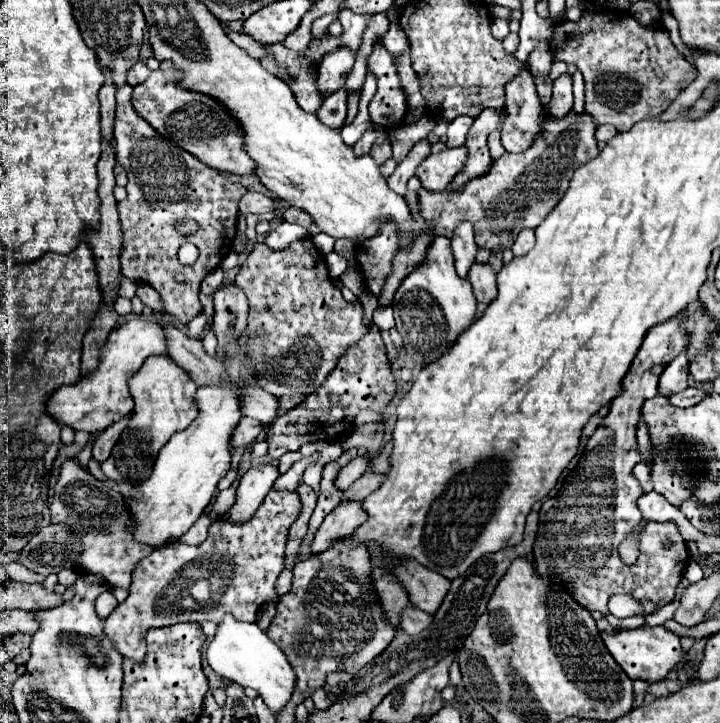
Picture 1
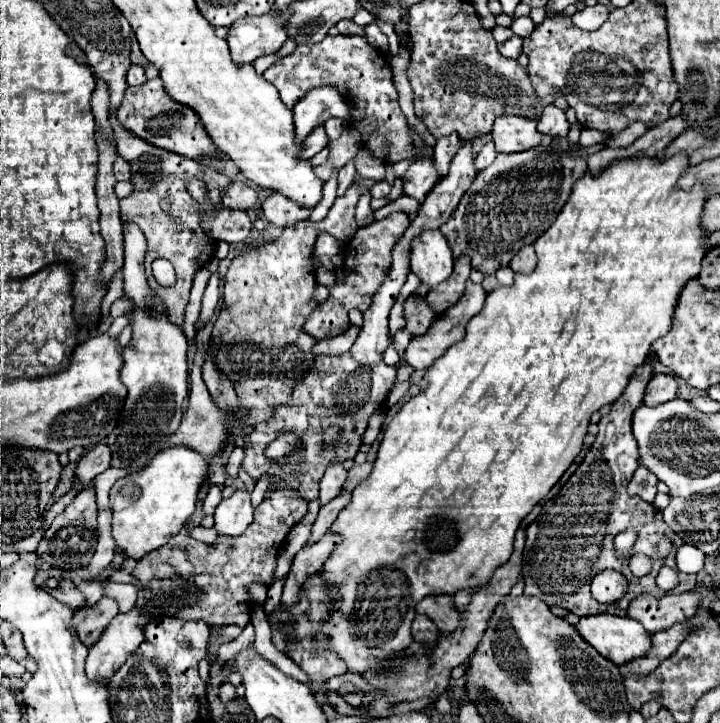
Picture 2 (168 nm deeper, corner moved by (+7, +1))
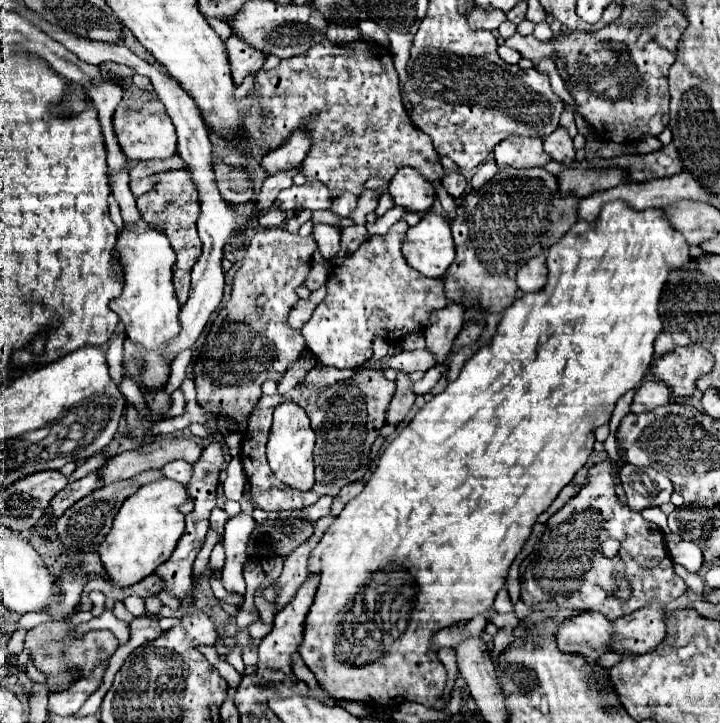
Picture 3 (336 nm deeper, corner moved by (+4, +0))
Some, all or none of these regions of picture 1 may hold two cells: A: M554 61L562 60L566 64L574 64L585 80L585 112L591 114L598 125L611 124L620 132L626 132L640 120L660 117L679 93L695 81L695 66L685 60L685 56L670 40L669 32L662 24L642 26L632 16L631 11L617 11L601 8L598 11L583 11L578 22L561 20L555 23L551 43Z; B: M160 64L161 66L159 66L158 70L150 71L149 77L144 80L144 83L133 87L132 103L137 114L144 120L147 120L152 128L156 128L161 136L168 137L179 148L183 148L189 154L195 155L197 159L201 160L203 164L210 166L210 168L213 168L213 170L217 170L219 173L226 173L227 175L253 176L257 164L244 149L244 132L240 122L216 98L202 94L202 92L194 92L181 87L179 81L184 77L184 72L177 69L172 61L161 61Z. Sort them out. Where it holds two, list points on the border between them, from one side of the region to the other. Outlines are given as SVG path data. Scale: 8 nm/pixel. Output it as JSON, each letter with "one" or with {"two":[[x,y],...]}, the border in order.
{"A":"one","B":"one"}

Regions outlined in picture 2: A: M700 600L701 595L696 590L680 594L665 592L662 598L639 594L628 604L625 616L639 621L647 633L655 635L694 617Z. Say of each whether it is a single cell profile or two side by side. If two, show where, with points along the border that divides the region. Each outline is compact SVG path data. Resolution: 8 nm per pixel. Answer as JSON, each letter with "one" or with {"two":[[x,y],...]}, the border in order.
{"A":"one"}

